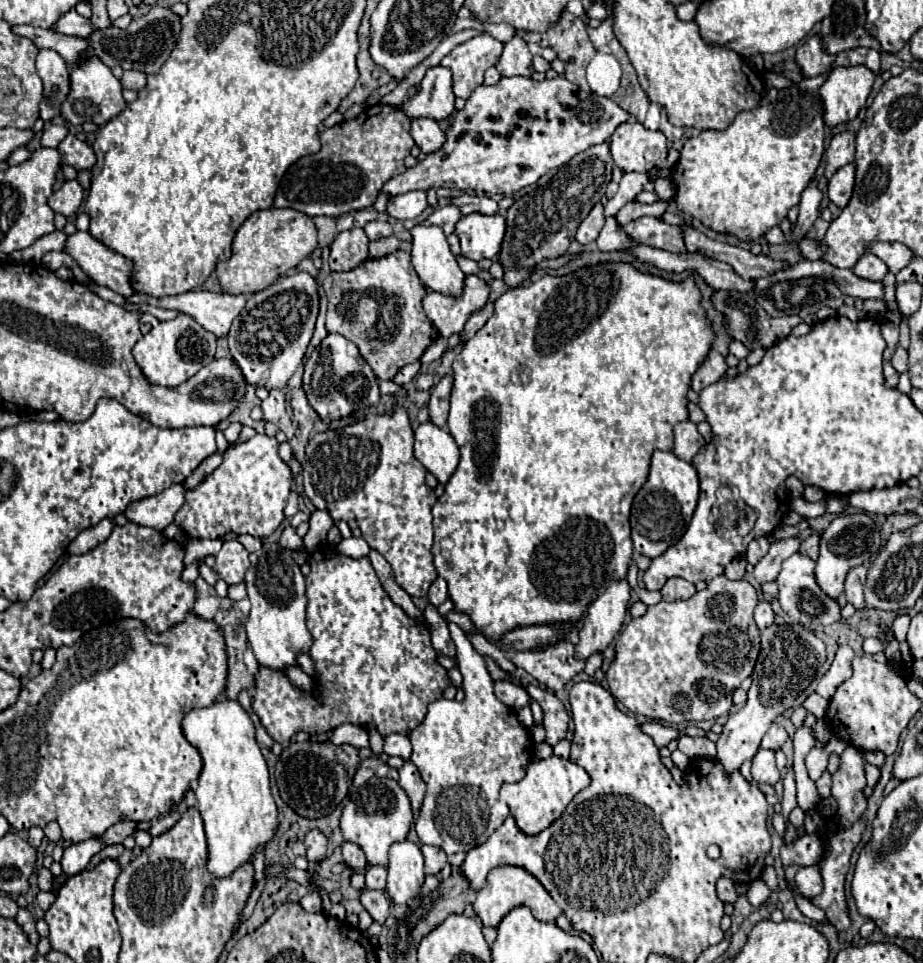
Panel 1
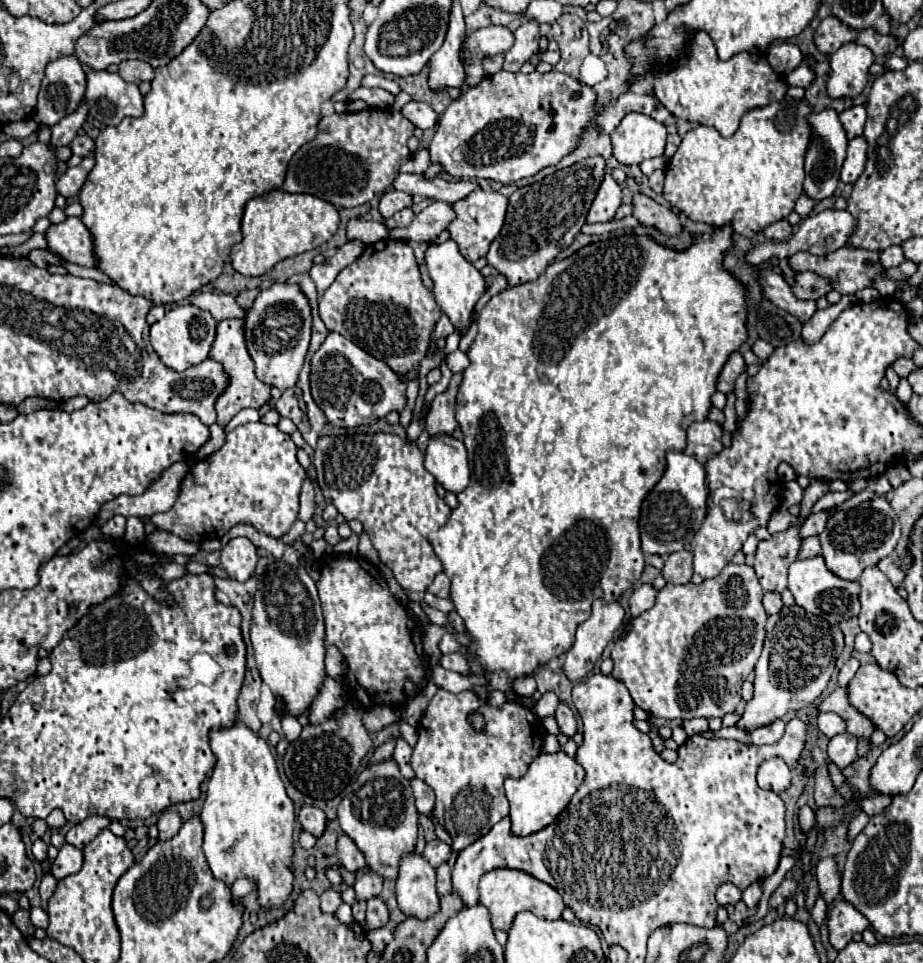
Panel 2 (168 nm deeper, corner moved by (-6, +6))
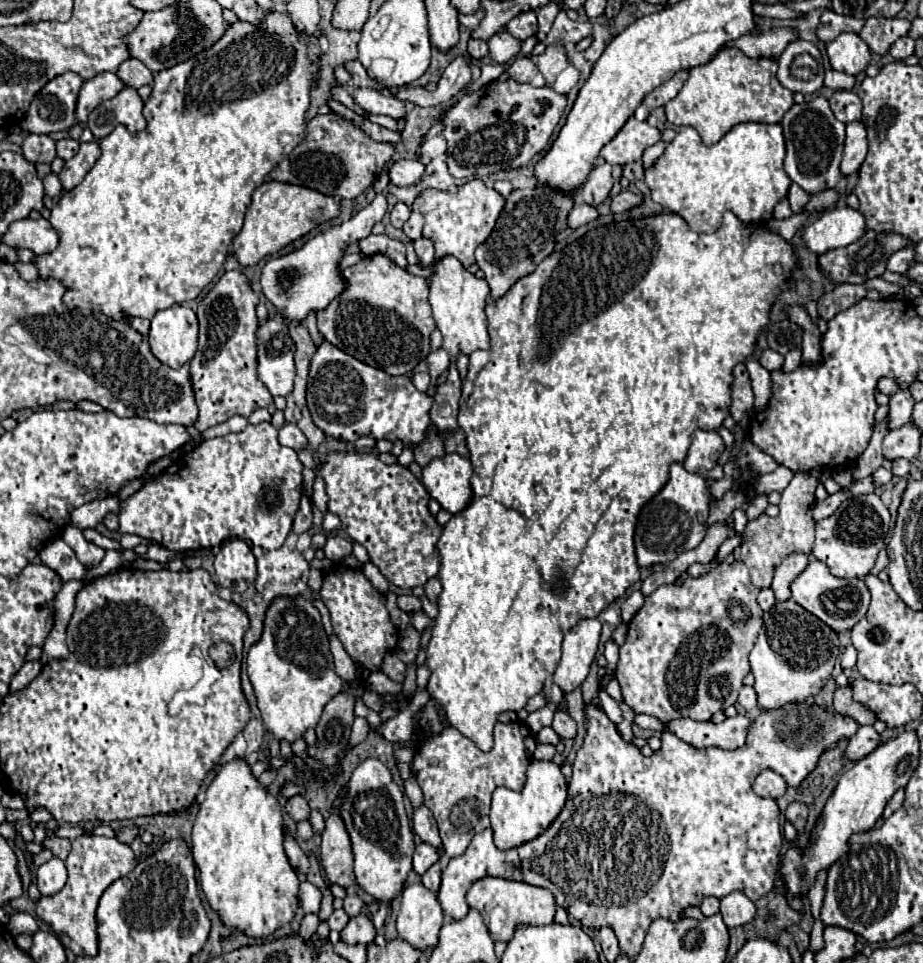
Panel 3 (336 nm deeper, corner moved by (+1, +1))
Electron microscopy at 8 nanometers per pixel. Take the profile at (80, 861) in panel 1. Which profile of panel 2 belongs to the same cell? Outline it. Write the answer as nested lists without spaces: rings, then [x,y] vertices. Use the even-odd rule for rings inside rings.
[[[63,844],[63,848],[59,850],[59,856],[55,858],[53,866],[51,866],[51,874],[55,880],[61,880],[65,876],[77,874],[83,866],[83,854],[79,848],[71,846],[71,844]]]

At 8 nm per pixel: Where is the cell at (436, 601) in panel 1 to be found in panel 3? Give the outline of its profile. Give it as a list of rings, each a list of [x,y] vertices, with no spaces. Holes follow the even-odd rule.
[[[432,577],[432,579],[424,585],[424,591],[426,591],[426,597],[428,597],[432,603],[436,603],[438,597],[440,597],[440,593],[442,593],[440,579],[438,579],[438,577]]]

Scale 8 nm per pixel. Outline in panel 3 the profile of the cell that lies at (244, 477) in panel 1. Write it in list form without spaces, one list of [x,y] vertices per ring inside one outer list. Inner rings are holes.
[[[272,423],[248,425],[240,433],[202,441],[176,465],[170,465],[158,481],[144,485],[120,505],[120,533],[132,533],[166,549],[190,551],[218,547],[226,539],[244,539],[262,549],[278,549],[286,541],[302,495],[302,463],[296,451],[278,443]]]

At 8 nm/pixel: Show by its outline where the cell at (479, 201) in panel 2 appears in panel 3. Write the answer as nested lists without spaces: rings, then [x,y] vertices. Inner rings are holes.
[[[472,179],[460,185],[456,193],[424,191],[412,205],[414,211],[424,213],[424,237],[434,241],[436,259],[444,255],[454,255],[464,267],[470,267],[474,263],[474,249],[488,239],[502,207],[504,197],[498,195],[492,187],[484,185],[480,179]]]

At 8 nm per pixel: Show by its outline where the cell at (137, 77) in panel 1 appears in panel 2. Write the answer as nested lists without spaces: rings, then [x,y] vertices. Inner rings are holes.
[[[123,60],[119,64],[119,76],[125,82],[141,84],[145,80],[151,80],[155,74],[153,74],[153,68],[147,62],[141,62],[141,60]]]

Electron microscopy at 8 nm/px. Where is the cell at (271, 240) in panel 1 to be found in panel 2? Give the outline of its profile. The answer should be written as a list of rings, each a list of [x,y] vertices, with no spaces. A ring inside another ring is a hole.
[[[281,188],[247,202],[241,222],[243,240],[231,248],[231,262],[243,276],[263,276],[279,260],[313,250],[327,242],[339,226],[337,208],[313,194],[289,194]]]

